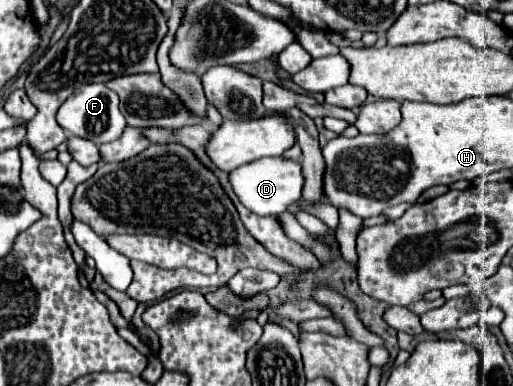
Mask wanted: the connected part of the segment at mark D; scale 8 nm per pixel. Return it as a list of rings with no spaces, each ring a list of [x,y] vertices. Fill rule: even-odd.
[[[260,158],[260,162],[244,164],[230,172],[232,188],[238,194],[240,202],[256,214],[282,214],[288,210],[290,204],[302,198],[302,164],[298,160],[288,158]]]

